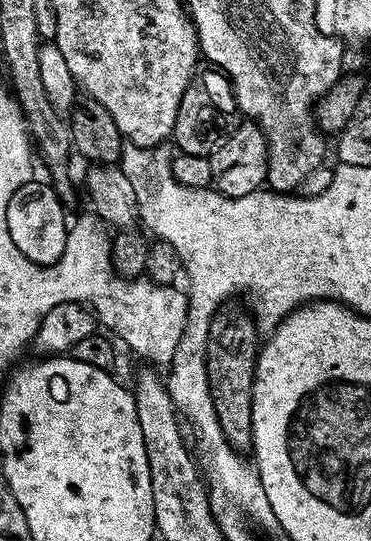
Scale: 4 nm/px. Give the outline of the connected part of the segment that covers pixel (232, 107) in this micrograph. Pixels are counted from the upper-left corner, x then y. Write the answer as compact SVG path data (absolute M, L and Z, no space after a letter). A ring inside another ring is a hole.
M214 67L200 68L191 78L189 87L185 87L185 95L181 99L181 107L177 111L177 123L173 134L173 142L180 154L207 157L215 152L223 140L241 124L239 105L235 102L235 92L231 89L231 81Z

